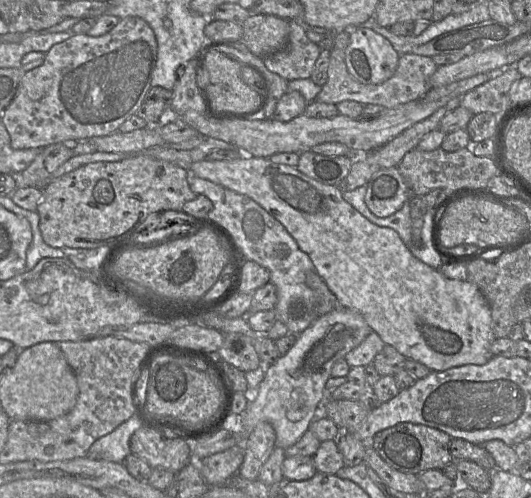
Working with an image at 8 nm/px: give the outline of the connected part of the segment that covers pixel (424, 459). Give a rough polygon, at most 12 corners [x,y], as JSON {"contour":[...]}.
{"contour":[[400,422],[369,445],[393,469],[419,475],[453,461],[442,430]]}

